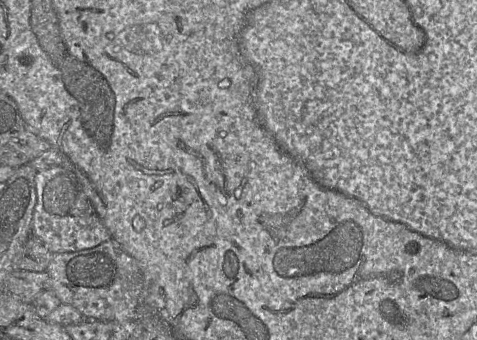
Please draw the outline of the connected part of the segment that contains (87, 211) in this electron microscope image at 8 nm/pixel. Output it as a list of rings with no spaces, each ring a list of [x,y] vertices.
[[[64,166],[38,171],[35,177],[37,203],[32,220],[32,236],[43,242],[54,254],[75,252],[93,248],[111,238],[111,234],[96,213],[94,206],[83,191],[75,173]]]

